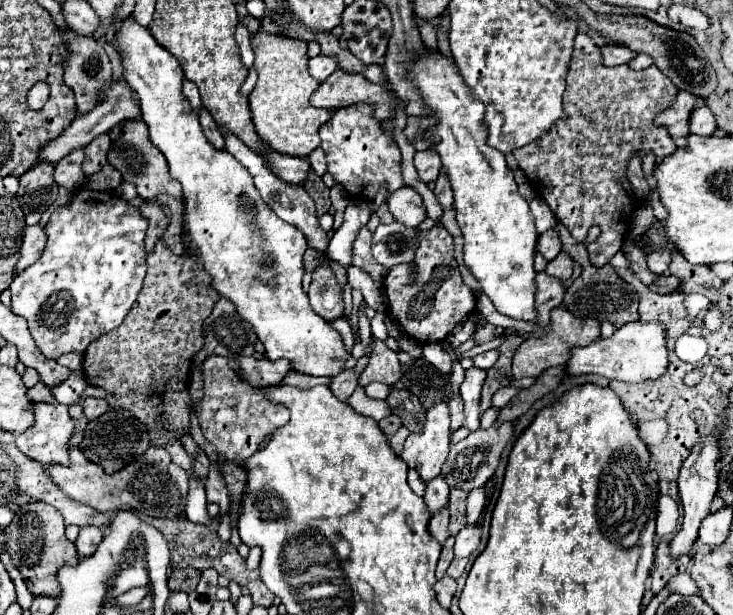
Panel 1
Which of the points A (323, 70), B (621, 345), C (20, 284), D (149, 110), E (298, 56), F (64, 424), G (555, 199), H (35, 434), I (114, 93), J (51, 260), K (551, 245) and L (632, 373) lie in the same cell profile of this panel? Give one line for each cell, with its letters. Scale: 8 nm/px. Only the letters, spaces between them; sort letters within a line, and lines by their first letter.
A
B L
C J
D
E
F H
G
I
K

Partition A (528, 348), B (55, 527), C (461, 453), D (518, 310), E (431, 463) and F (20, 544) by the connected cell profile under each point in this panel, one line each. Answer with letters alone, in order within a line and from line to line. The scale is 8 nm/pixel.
A
B F
C
D
E

